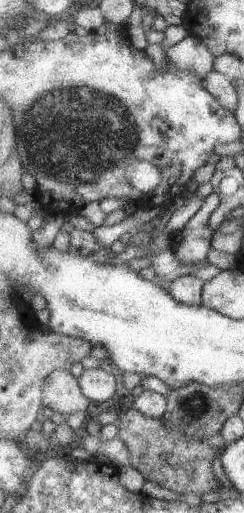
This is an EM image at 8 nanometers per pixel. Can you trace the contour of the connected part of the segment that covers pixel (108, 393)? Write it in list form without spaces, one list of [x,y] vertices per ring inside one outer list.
[[[108,366],[84,371],[80,381],[84,393],[92,401],[108,401],[114,399],[118,393],[118,379]]]

